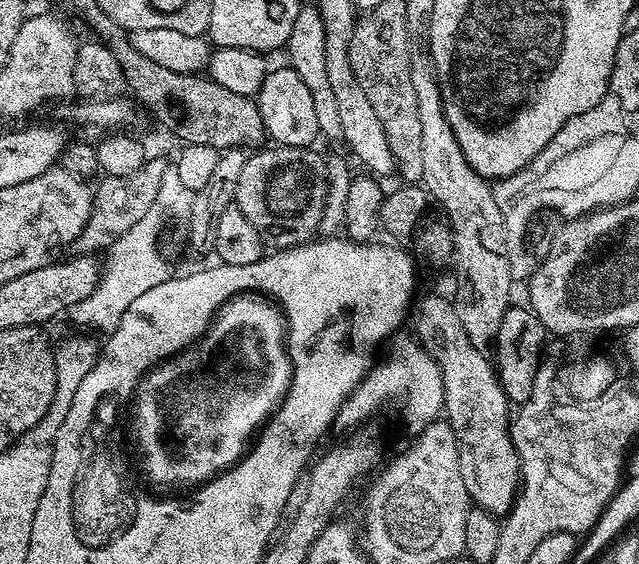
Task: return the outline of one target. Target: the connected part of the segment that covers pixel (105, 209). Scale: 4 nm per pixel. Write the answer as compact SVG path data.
M150 157L143 164L143 168L139 168L139 172L135 172L131 176L102 177L101 183L96 183L93 192L93 207L89 223L83 228L81 235L77 237L76 253L93 256L98 253L96 250L105 252L121 236L126 235L146 215L147 210L154 203L166 165L166 159Z

